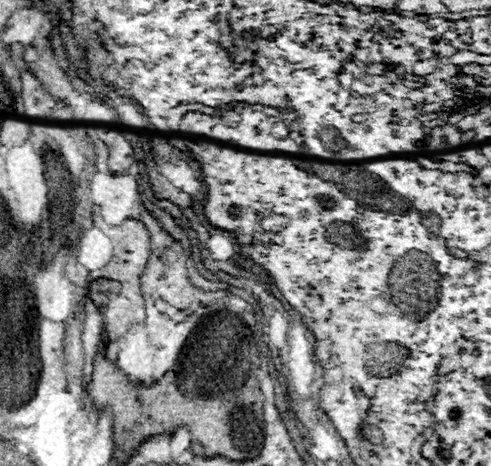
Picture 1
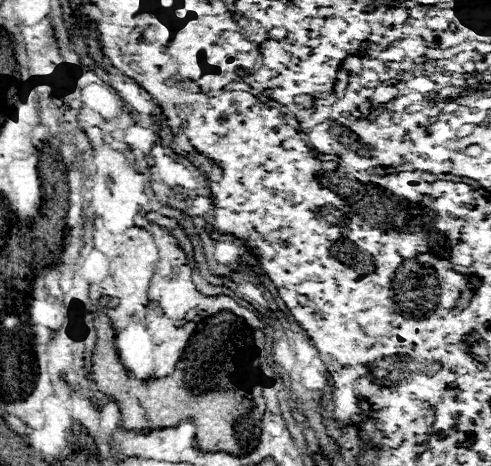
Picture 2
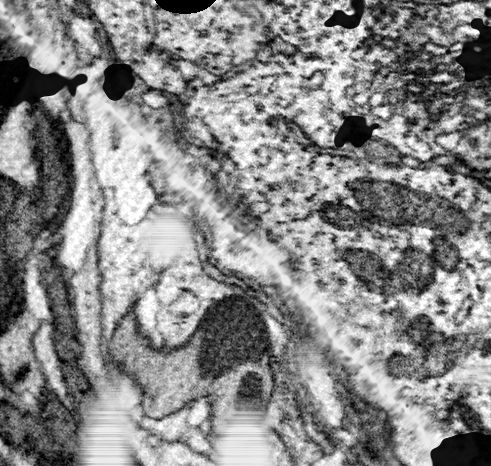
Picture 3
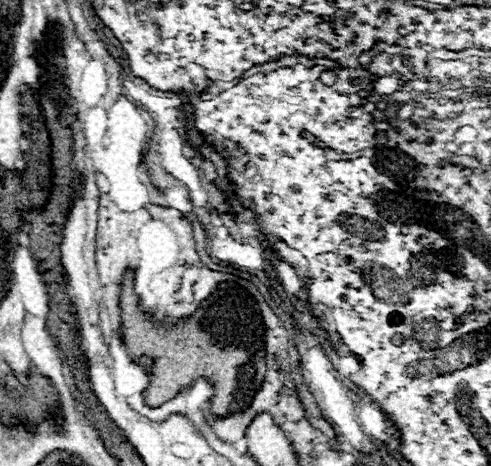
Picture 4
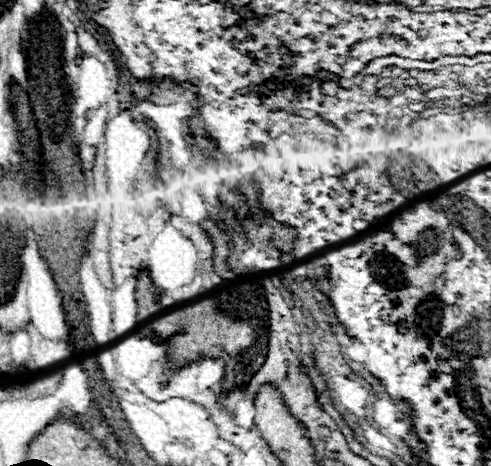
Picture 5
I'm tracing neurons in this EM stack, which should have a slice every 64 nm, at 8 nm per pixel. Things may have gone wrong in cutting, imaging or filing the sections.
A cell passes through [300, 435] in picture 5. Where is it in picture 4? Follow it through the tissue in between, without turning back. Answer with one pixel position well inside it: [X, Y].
[274, 453]

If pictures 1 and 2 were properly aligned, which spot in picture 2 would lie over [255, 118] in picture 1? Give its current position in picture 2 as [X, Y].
[256, 106]

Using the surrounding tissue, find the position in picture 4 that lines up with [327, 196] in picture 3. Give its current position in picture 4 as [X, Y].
[332, 201]

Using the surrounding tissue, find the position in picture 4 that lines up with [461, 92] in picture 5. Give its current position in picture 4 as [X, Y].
[466, 85]

